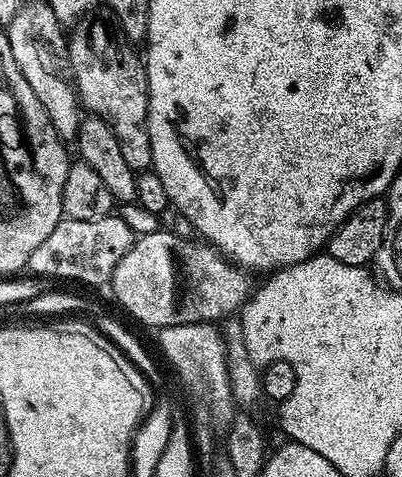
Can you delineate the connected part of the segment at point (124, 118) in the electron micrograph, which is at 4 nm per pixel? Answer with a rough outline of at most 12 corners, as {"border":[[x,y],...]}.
{"border":[[102,22],[72,37],[70,77],[134,171],[152,169],[148,70]]}

